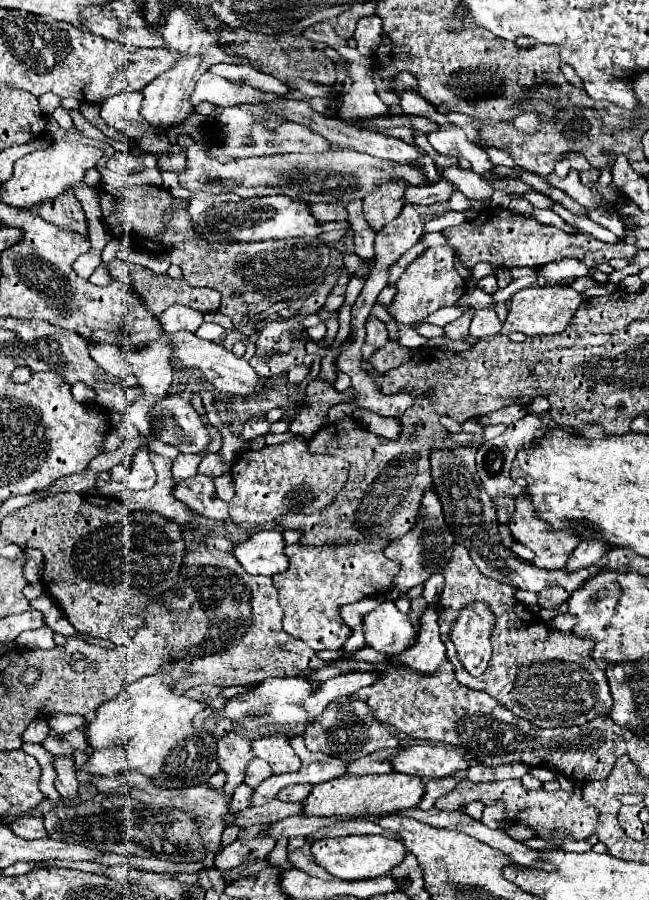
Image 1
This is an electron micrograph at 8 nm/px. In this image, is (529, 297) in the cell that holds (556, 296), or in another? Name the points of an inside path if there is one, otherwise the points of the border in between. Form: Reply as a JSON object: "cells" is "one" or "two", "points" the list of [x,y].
{"cells":"one","points":[[529,296]]}

